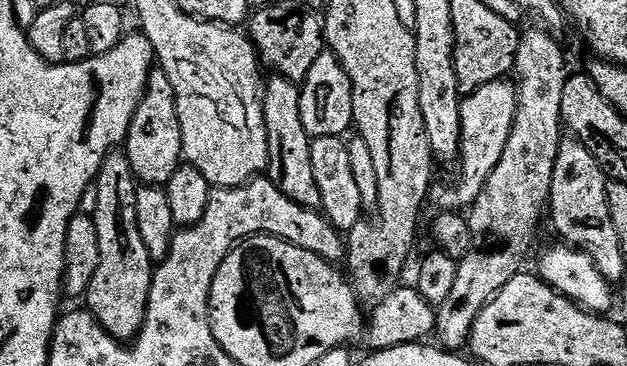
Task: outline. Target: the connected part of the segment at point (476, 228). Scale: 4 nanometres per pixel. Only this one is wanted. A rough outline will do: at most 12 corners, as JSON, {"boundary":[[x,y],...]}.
{"boundary":[[521,32],[515,122],[436,309],[446,350],[526,267],[563,139],[565,52]]}

